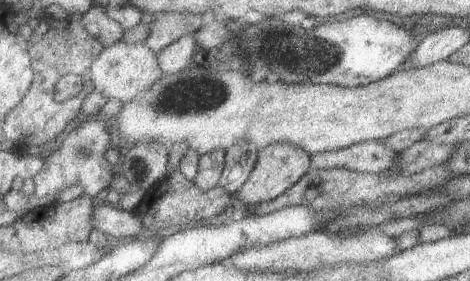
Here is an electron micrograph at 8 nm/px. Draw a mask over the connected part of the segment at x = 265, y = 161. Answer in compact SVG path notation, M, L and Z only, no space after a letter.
M271 144L260 152L258 162L253 174L245 185L235 194L234 197L248 206L271 202L281 194L287 193L295 184L298 184L303 176L311 172L311 156L307 150L297 148L293 144Z

